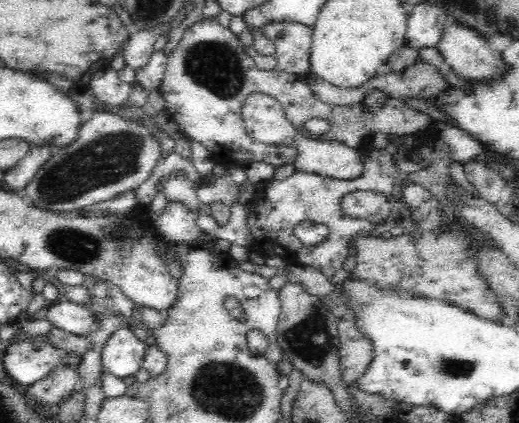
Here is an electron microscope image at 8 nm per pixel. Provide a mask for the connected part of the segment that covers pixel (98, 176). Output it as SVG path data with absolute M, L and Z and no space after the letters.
M96 111L84 116L75 140L56 147L51 158L24 186L22 195L28 203L33 202L31 206L35 208L71 213L71 210L82 210L85 206L137 190L163 157L161 144L149 129L119 115Z

